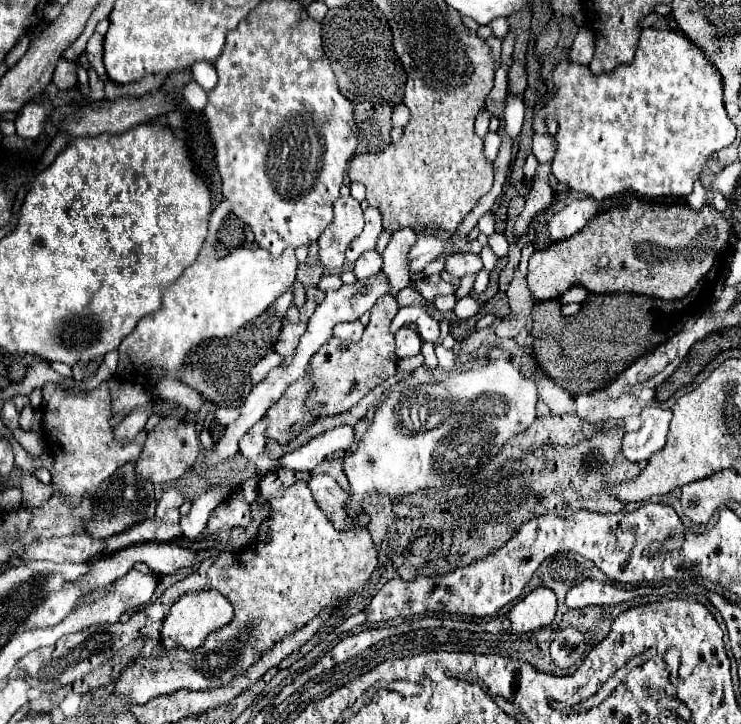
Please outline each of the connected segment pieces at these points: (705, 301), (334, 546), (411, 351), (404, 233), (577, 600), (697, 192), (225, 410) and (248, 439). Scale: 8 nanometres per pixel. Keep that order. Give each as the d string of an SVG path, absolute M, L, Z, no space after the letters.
M709 273L687 301L661 301L655 297L635 293L611 293L593 295L583 301L581 309L573 317L561 315L559 299L539 301L533 309L533 353L539 367L555 381L559 381L571 395L591 393L611 383L621 371L625 371L649 349L663 343L673 331L679 331L687 319L699 315L717 299L723 279Z
M297 481L295 485L285 489L281 497L269 501L269 513L265 517L265 523L267 523L265 537L259 535L253 545L241 551L235 551L227 545L227 549L215 557L211 569L207 571L211 587L221 591L231 601L235 609L233 621L209 633L205 645L195 651L185 651L185 649L167 651L165 647L157 647L151 655L135 659L135 663L127 667L119 677L115 685L117 693L129 693L129 699L133 703L147 703L153 697L167 695L179 689L209 691L209 689L229 685L233 677L245 673L255 661L261 659L263 653L271 651L281 639L295 633L313 617L323 613L323 609L329 607L333 601L359 593L377 567L377 549L371 541L367 527L337 531L315 503L305 481Z
M401 327L395 335L395 341L397 341L397 355L401 359L403 357L413 357L421 351L421 337L411 327Z
M397 229L391 235L391 241L387 243L383 251L383 273L387 273L391 283L391 295L397 295L403 287L411 283L409 271L407 271L407 253L415 245L417 233L413 229Z
M587 579L573 589L567 591L565 605L569 609L587 607L587 605L617 605L621 601L637 597L637 589L619 589L613 583L599 583L595 579Z
M697 179L697 183L693 185L693 193L687 197L687 203L689 203L689 207L693 207L693 209L701 209L703 207L703 203L705 203L705 187L703 187L703 183Z
M221 406L215 412L215 421L222 426L227 426L235 421L239 415L239 409Z
M263 417L263 419L261 419L259 423L255 423L255 425L243 435L243 439L239 441L239 451L241 451L247 459L255 457L259 451L265 449L265 425L267 425L267 421L265 421L265 417Z

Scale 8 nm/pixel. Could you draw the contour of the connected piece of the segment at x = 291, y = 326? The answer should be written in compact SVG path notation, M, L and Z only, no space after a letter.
M289 321L283 323L281 337L275 345L275 351L283 355L283 363L293 355L293 349L297 347L303 333L305 333L305 323L289 323Z

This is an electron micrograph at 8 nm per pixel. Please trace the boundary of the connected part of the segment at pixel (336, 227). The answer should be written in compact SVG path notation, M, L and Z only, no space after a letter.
M339 197L333 203L335 217L331 225L319 235L319 259L325 267L339 269L345 263L345 251L349 243L363 231L363 209L359 201L349 197Z

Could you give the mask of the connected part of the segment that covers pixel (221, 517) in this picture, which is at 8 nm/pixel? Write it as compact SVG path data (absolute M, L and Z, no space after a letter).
M233 497L223 501L215 511L209 515L207 533L217 533L217 531L229 531L233 527L245 527L251 523L251 513L249 513L249 503L243 501L241 497Z

